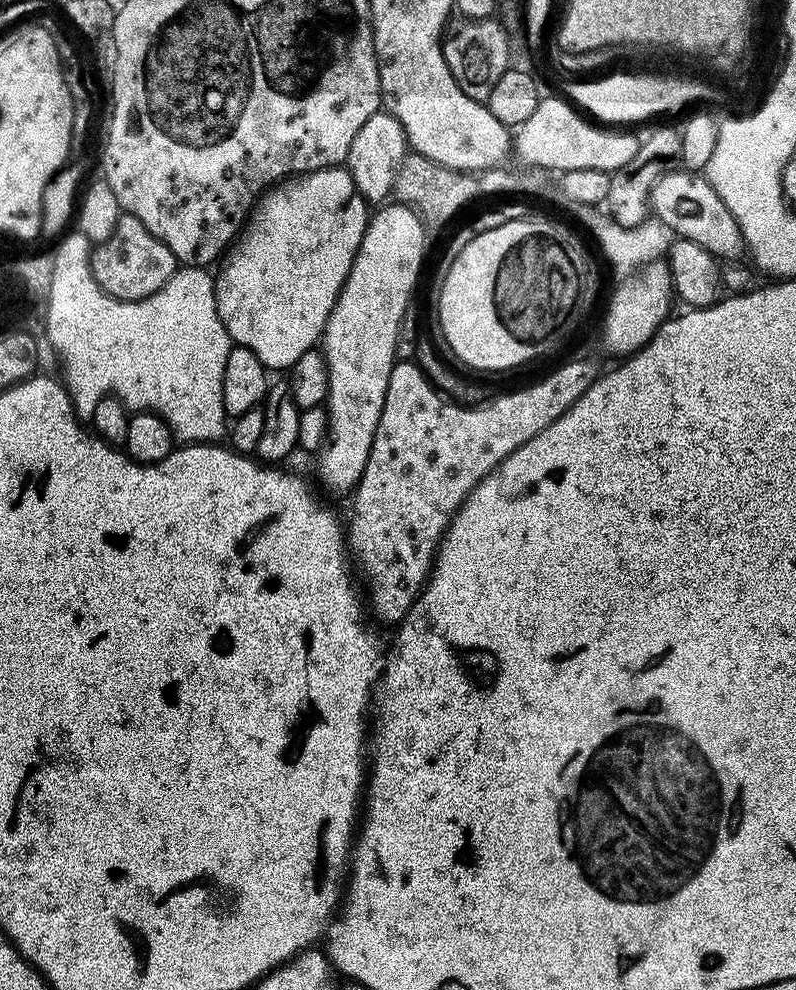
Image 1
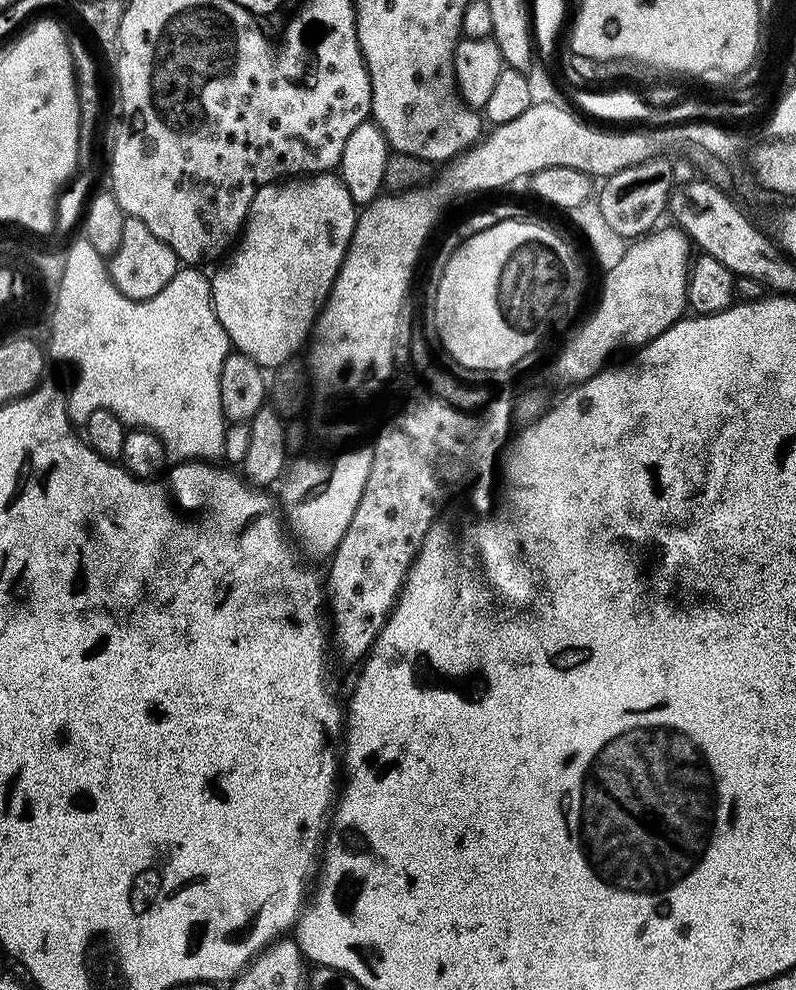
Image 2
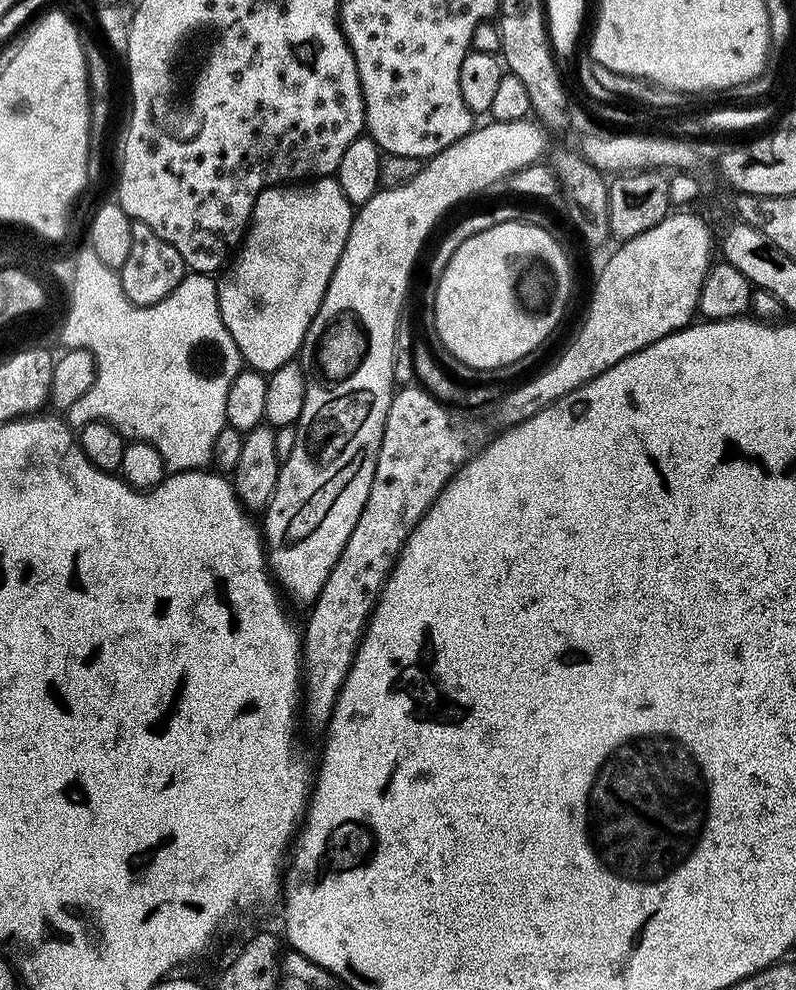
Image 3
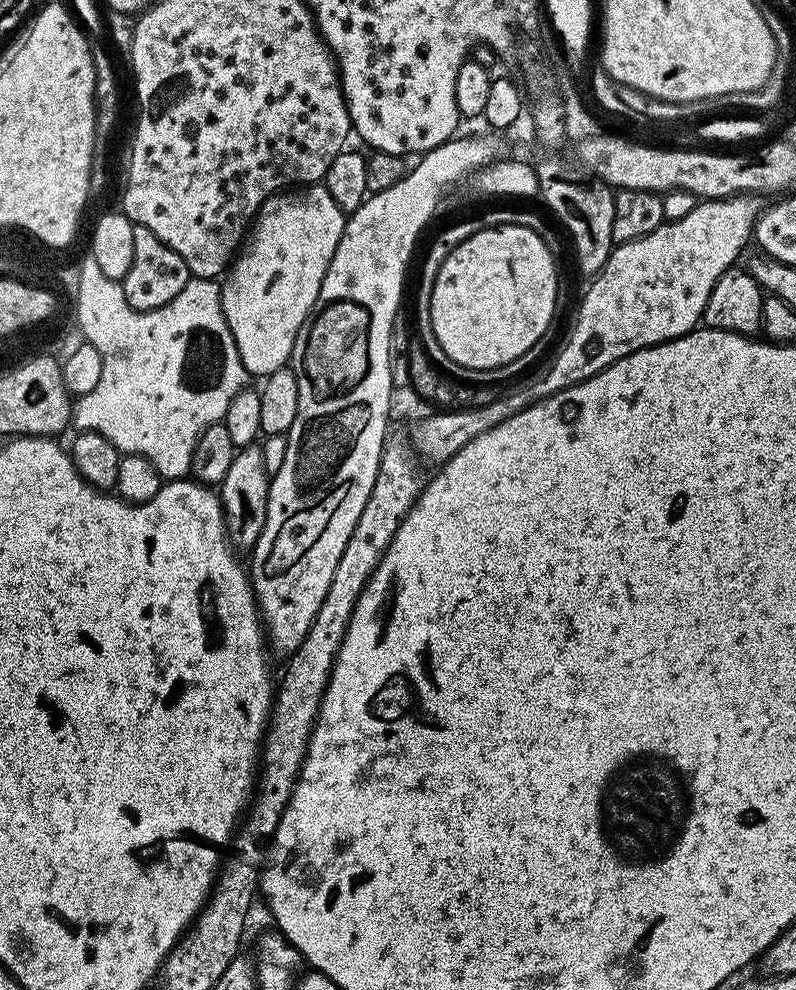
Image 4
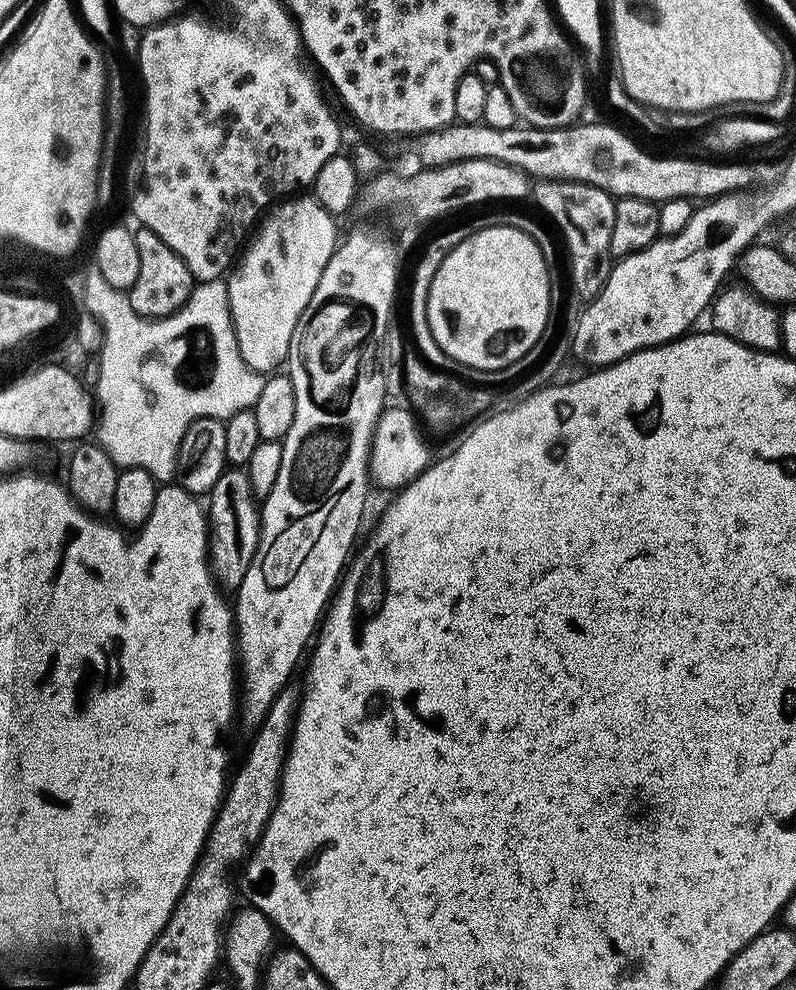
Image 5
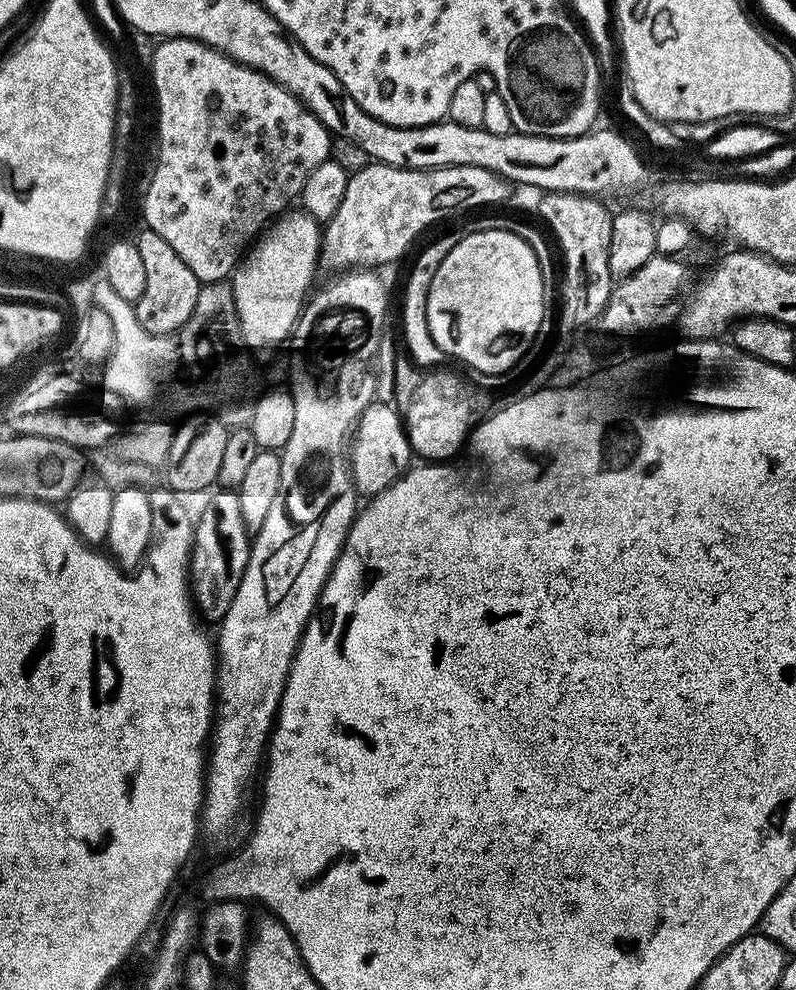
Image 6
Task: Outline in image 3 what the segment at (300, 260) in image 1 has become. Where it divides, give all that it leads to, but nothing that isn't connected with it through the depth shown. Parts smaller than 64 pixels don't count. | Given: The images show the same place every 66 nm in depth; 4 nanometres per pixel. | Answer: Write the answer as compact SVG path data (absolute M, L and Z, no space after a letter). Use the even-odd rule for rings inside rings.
M335 178L292 182L287 186L267 188L258 194L248 231L216 286L222 322L226 330L230 330L243 363L253 371L270 374L299 353L306 330L314 314L318 314L318 306L326 294L334 266L338 266L338 258L346 246L353 215L354 207Z

